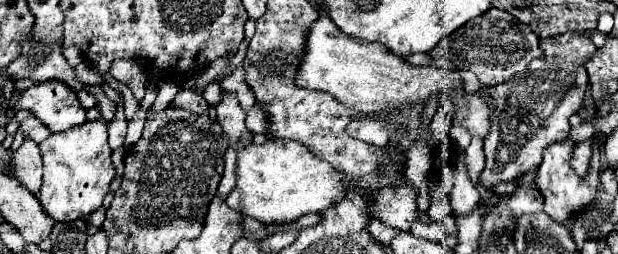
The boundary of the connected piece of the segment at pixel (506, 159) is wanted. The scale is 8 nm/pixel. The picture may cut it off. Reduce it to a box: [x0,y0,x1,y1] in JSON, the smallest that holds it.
[479,33,595,191]

